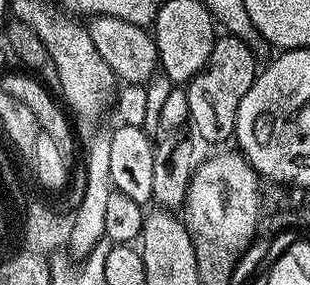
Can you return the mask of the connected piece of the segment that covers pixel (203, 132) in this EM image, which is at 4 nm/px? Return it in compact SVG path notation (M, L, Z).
M222 34L215 39L208 62L185 85L190 111L188 124L198 131L199 141L202 139L210 144L218 144L221 140L229 141L233 137L240 102L244 102L244 94L248 94L260 71L259 65L254 65L254 60L256 53L238 36Z

